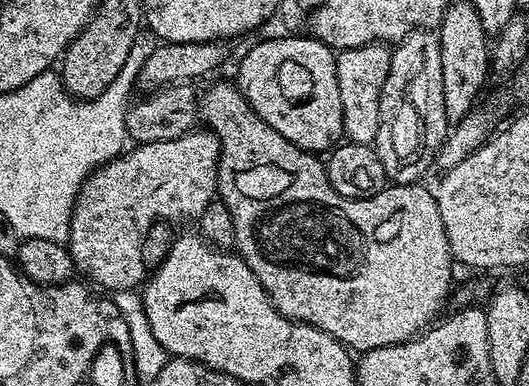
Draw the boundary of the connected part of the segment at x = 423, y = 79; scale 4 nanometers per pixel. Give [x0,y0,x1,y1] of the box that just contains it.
[373,30,448,184]

